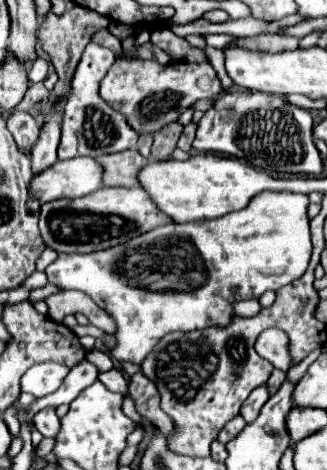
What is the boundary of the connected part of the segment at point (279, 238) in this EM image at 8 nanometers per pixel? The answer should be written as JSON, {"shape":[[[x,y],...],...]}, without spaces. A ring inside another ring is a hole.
{"shape":[[[259,192],[259,196],[255,196],[247,208],[215,220],[187,224],[171,222],[139,234],[131,240],[131,246],[119,244],[115,248],[91,254],[59,254],[59,258],[47,266],[45,274],[51,284],[63,284],[59,286],[63,290],[81,290],[91,296],[93,302],[117,324],[115,338],[119,346],[111,350],[111,356],[119,362],[141,364],[163,336],[171,332],[225,328],[235,318],[235,302],[259,298],[267,290],[277,292],[279,288],[303,276],[311,258],[307,206],[309,198],[305,194]]]}

